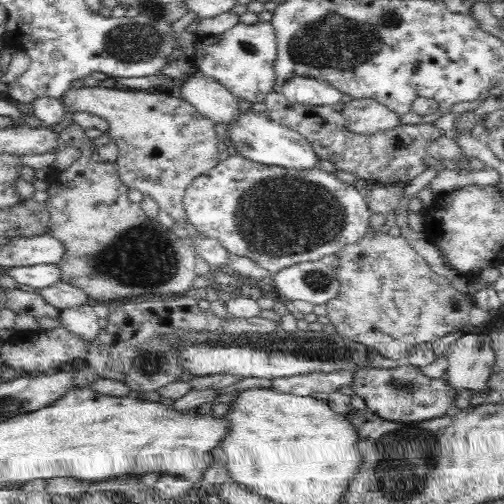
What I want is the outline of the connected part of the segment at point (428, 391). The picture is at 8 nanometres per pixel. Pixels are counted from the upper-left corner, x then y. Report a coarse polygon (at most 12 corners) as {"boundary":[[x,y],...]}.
{"boundary":[[368,366],[354,394],[392,423],[455,410],[457,391],[420,368]]}

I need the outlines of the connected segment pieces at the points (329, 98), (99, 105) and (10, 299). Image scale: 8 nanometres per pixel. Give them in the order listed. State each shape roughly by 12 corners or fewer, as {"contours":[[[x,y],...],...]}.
{"contours":[[[302,76],[279,91],[293,103],[332,106],[342,95],[330,83]],[[68,88],[108,123],[128,189],[174,223],[221,130],[176,92]],[[6,289],[4,308],[56,319],[60,310],[36,292]]]}

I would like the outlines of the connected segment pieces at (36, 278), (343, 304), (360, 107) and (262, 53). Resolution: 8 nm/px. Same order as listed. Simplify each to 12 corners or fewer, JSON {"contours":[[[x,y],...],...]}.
{"contours":[[[56,264],[5,268],[20,285],[44,289],[61,282]],[[402,235],[336,255],[338,335],[400,360],[474,305]],[[374,99],[341,110],[350,132],[371,136],[400,125]],[[272,23],[200,39],[198,73],[237,100],[275,90]]]}

